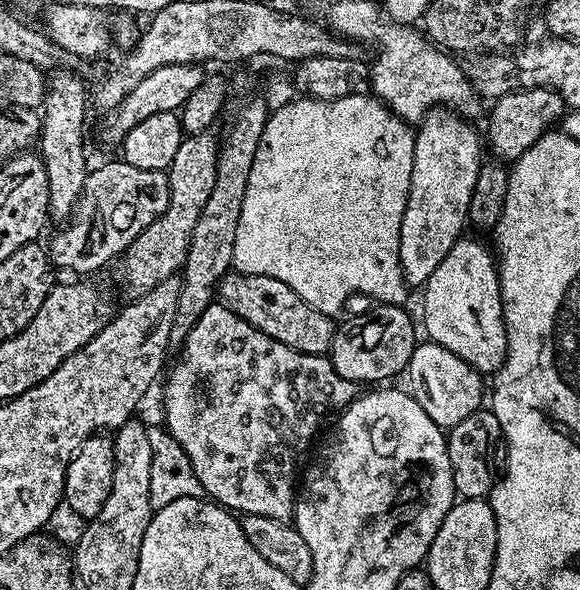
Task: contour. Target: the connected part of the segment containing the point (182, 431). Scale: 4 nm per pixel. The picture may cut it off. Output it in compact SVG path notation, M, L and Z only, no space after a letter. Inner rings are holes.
M213 302L208 305L206 310L202 310L202 314L198 318L198 322L194 322L194 326L190 330L190 334L186 339L184 339L182 347L179 349L180 357L176 360L176 365L169 367L166 372L166 379L163 381L164 388L162 387L162 397L164 399L164 410L163 410L163 421L162 424L164 428L167 429L167 432L171 434L178 443L181 444L182 450L186 452L187 458L190 460L190 465L193 466L194 474L197 475L198 482L201 483L202 487L204 487L203 495L205 497L211 498L215 503L219 504L222 508L227 508L236 514L243 514L246 516L265 516L266 518L274 518L275 520L283 520L285 522L291 521L294 516L294 484L292 488L292 479L297 479L298 476L298 468L296 472L296 452L292 448L304 448L308 444L308 439L311 438L312 435L316 432L316 427L320 424L320 415L323 414L324 408L332 407L336 408L335 410L343 410L348 407L349 404L352 403L353 400L356 399L358 395L358 385L355 380L347 380L346 378L342 378L337 374L334 370L334 366L332 365L331 359L327 355L322 356L311 356L310 354L300 353L298 350L291 349L290 346L283 345L282 342L275 341L274 338L268 337L266 334L262 332L262 330L256 329L254 326L250 324L248 321L244 321L238 314L232 312L230 309L225 306L225 304L221 302ZM200 376L208 376L208 401L205 402L204 405L200 408Z

